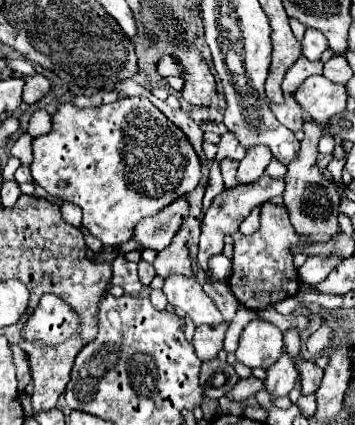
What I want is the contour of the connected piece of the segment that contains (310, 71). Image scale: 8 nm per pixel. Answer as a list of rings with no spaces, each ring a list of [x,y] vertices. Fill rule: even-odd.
[[[301,56],[285,74],[285,80],[281,84],[283,92],[287,94],[293,94],[309,76],[315,76],[315,74],[323,74],[323,62],[321,60],[307,60],[305,56]]]

